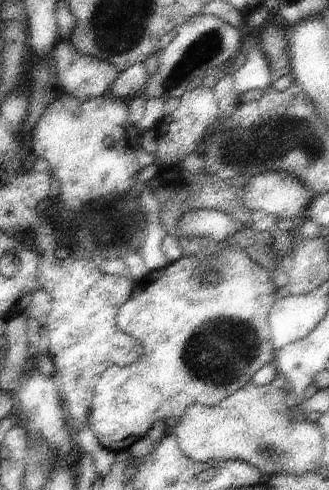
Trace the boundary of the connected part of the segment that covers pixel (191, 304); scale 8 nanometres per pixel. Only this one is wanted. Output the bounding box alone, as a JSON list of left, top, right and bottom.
[89,244,279,454]

